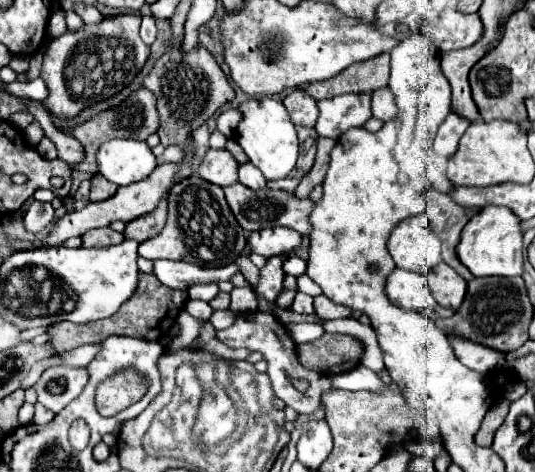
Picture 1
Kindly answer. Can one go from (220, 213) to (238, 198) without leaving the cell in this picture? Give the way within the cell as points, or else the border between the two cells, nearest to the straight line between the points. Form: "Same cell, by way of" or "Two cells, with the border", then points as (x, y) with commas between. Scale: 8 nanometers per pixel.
Two cells, with the border (224, 189), (225, 198), (237, 222), (245, 230), (247, 236)

